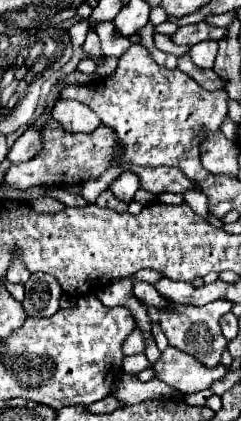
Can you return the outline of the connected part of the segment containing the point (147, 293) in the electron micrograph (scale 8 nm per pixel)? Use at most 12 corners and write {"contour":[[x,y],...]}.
{"contour":[[134,284],[134,294],[156,308],[170,306],[152,284]]}

